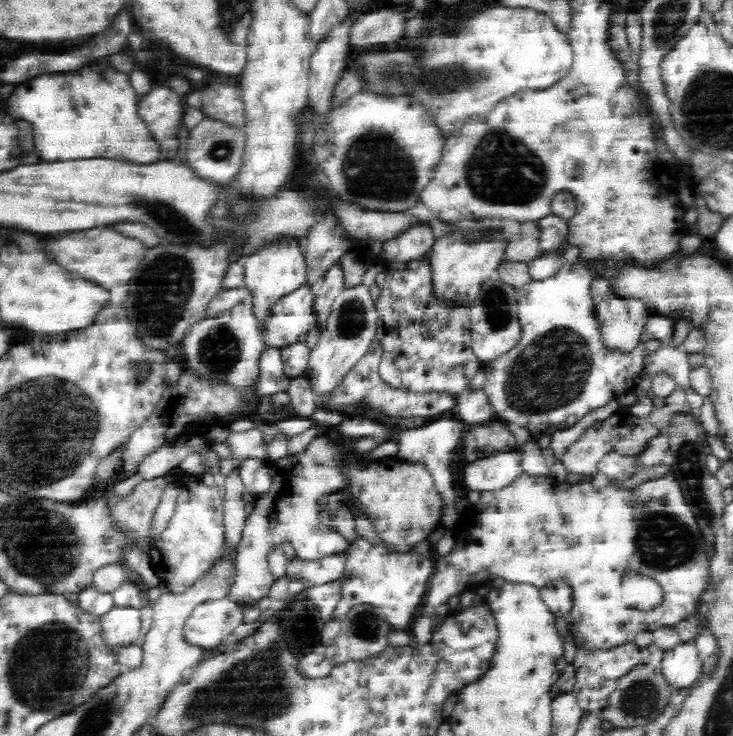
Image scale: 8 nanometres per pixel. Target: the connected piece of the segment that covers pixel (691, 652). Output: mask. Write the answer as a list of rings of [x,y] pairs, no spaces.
[[[694,640],[688,644],[678,643],[664,651],[661,660],[662,676],[674,689],[686,689],[702,673],[702,660],[696,650]]]

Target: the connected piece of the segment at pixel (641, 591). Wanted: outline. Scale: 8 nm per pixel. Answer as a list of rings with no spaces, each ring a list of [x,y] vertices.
[[[626,575],[621,582],[622,602],[637,610],[648,610],[658,606],[662,591],[654,579],[640,575]]]

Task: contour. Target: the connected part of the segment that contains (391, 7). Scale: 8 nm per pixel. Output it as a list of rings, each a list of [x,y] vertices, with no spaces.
[[[406,3],[389,4],[380,11],[356,15],[349,32],[349,44],[358,48],[397,42],[405,36],[408,9]]]

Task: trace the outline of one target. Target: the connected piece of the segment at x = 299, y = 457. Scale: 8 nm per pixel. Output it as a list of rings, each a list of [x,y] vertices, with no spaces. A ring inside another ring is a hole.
[[[321,433],[305,451],[287,456],[283,464],[270,465],[274,470],[275,483],[268,493],[258,496],[258,502],[247,518],[227,594],[230,601],[241,607],[254,606],[271,593],[270,587],[275,580],[268,570],[266,552],[274,544],[281,545],[288,540],[296,554],[308,560],[329,554],[343,555],[346,539],[331,528],[325,509],[317,505],[317,497],[340,491],[346,486],[341,463],[350,452],[346,444],[338,444]]]

